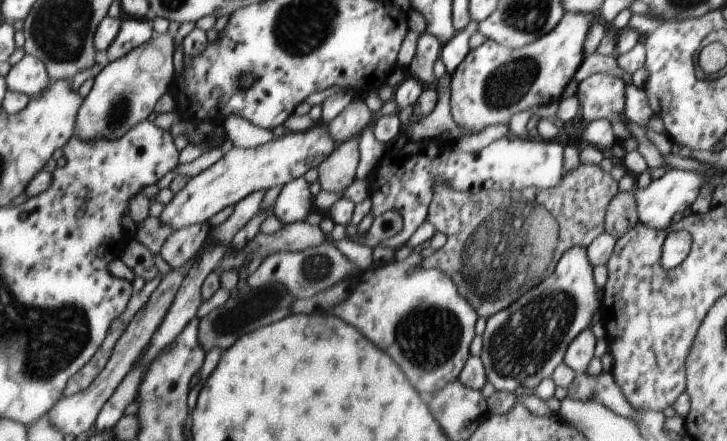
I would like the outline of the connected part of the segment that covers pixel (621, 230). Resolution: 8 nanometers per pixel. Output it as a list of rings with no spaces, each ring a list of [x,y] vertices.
[[[620,192],[607,205],[604,216],[604,232],[619,238],[637,223],[634,192]]]

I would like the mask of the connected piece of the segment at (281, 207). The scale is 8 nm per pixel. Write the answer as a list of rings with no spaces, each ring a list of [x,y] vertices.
[[[303,177],[296,178],[282,186],[273,212],[279,216],[282,225],[303,221],[310,214],[312,198],[309,184]]]

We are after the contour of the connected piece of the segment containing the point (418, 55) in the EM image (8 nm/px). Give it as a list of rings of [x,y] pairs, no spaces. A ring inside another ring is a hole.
[[[421,33],[418,35],[417,44],[415,44],[415,54],[411,58],[408,66],[405,68],[406,76],[418,79],[423,86],[432,86],[436,83],[433,76],[432,66],[436,59],[436,51],[441,48],[439,40],[431,34]]]

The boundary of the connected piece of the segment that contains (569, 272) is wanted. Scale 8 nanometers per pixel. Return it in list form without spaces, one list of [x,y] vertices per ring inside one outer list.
[[[571,246],[559,256],[553,272],[548,277],[533,288],[525,290],[515,302],[501,310],[501,314],[493,314],[493,318],[487,320],[485,332],[480,336],[482,349],[478,357],[484,362],[489,384],[494,386],[495,391],[501,392],[513,393],[513,390],[519,387],[526,393],[533,390],[543,378],[551,377],[556,366],[563,362],[569,342],[572,342],[573,338],[591,322],[593,314],[597,314],[597,308],[599,299],[595,298],[587,250],[581,246]]]

